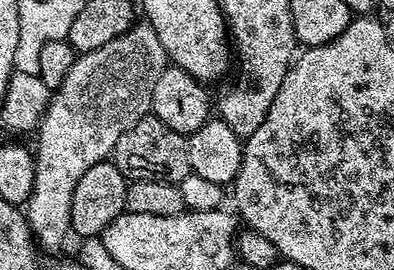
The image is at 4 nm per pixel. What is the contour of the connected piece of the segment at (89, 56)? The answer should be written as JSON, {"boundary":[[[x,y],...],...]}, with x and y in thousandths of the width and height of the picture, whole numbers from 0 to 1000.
{"boundary":[[[348,78],[310,137],[259,167],[259,181],[211,193],[168,300],[140,326],[86,500],[91,656],[66,756],[71,830],[114,933],[147,926],[185,867],[180,759],[198,670],[218,626],[239,626],[239,611],[282,578],[299,507],[330,463],[350,463],[360,433],[381,422],[391,315],[401,315],[401,285],[411,285],[429,233],[401,122],[373,78]]]}

